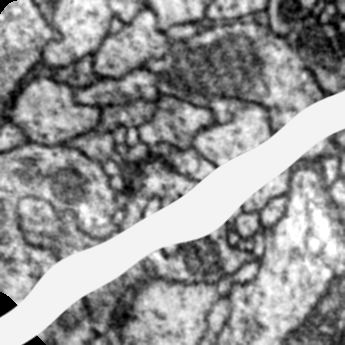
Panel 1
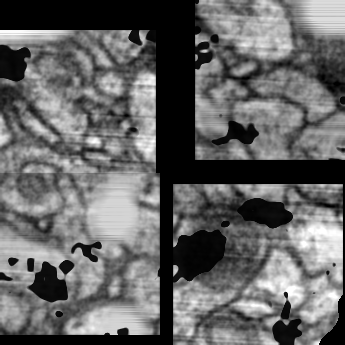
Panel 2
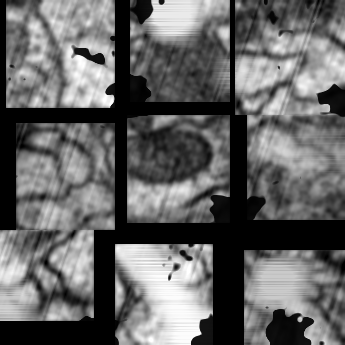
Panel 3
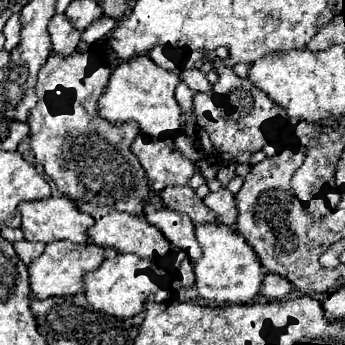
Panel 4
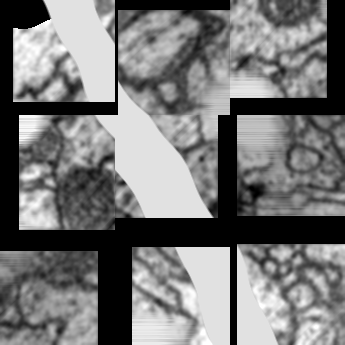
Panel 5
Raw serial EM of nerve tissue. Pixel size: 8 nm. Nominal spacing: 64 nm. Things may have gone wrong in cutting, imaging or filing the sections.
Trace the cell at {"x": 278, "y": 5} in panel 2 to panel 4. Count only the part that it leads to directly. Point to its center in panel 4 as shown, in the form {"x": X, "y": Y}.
{"x": 122, "y": 287}

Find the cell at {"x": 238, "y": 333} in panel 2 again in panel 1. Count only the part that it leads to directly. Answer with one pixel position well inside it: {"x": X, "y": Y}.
{"x": 319, "y": 48}

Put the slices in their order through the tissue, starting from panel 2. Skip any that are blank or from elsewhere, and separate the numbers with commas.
2, 5, 3, 1, 4

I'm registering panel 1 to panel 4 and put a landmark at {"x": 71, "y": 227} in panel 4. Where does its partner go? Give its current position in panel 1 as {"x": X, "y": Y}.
{"x": 165, "y": 9}

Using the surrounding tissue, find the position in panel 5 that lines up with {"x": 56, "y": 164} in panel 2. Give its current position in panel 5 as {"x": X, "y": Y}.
{"x": 298, "y": 177}

